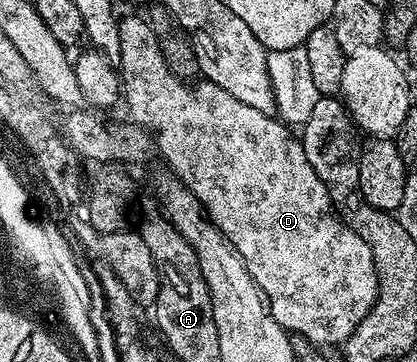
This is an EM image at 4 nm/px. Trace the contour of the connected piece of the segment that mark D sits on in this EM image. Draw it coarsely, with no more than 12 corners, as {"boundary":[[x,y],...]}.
{"boundary":[[119,20],[128,119],[269,313],[344,345],[371,246],[280,119],[169,69]]}

